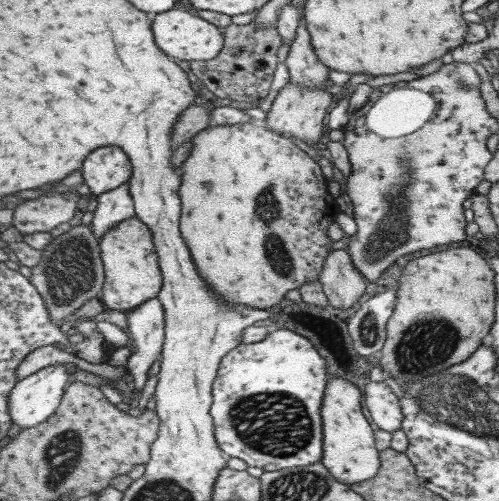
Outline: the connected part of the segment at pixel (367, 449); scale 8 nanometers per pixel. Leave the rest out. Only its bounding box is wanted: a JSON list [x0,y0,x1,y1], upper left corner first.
[319,374,380,485]

